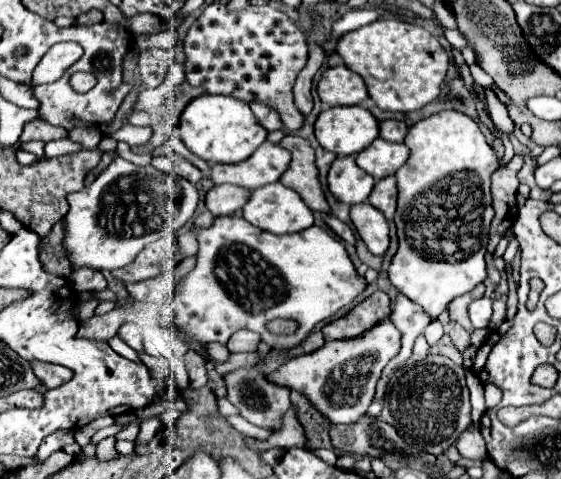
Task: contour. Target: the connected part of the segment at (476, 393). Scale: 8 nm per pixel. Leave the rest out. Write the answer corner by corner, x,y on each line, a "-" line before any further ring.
468,372
468,374
466,374
466,378
468,378
468,388
470,388
472,421
475,424
479,424
483,414
486,412
484,384
478,380
478,376
476,376
474,372

